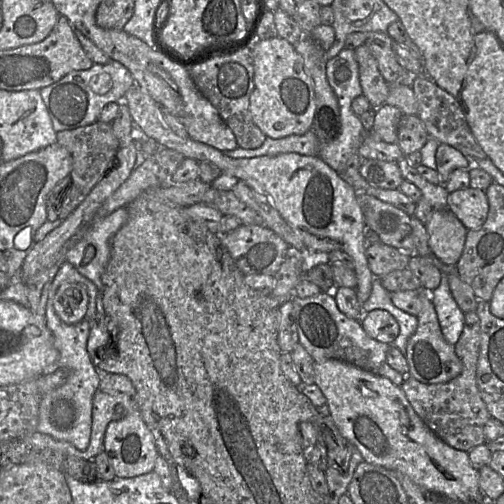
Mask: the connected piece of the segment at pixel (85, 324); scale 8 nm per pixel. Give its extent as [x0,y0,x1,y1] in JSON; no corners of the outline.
[36,293,101,451]

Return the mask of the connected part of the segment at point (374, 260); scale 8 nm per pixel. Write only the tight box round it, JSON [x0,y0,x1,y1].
[365,242,410,277]

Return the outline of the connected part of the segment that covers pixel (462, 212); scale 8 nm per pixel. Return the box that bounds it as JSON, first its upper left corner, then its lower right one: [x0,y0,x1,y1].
[448,187,489,230]

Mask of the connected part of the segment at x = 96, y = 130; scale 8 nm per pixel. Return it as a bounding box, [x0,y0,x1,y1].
[56,121,120,219]

